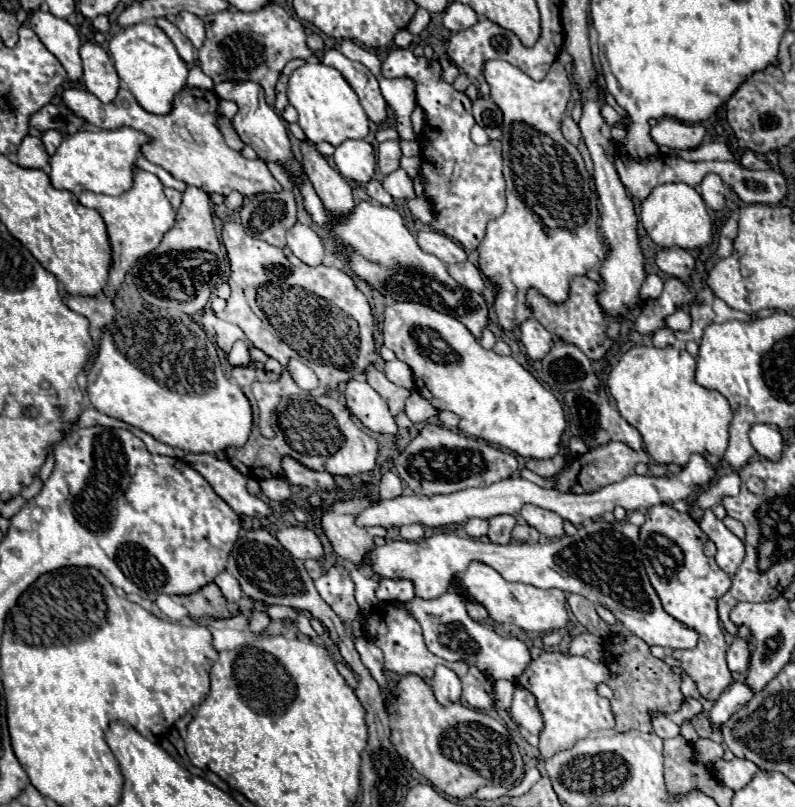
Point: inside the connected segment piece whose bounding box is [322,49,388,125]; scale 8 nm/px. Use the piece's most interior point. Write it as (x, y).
(365, 85)

